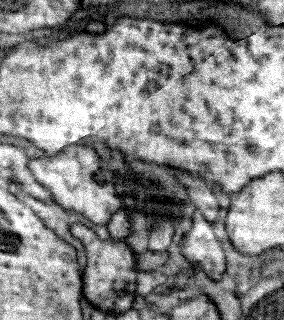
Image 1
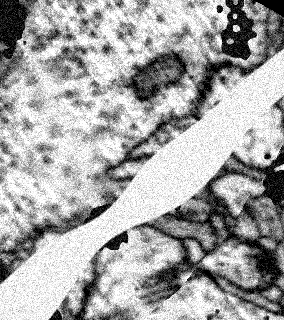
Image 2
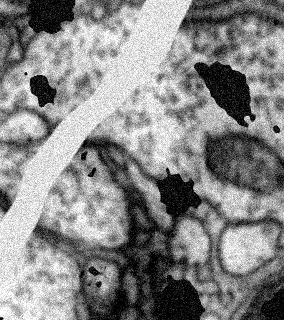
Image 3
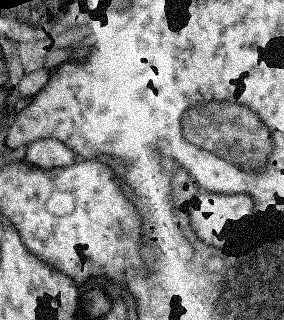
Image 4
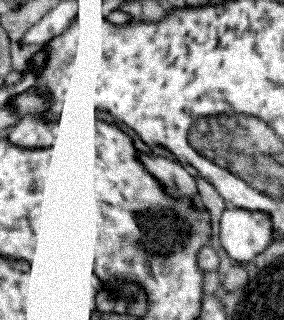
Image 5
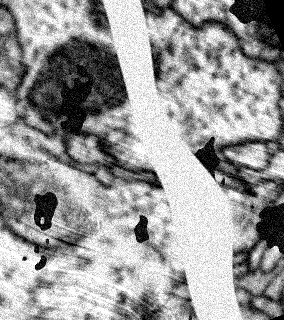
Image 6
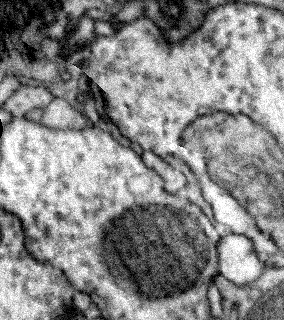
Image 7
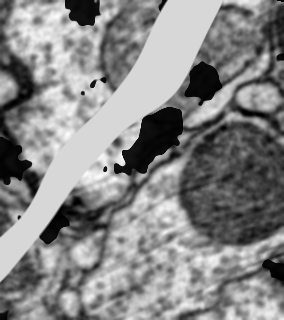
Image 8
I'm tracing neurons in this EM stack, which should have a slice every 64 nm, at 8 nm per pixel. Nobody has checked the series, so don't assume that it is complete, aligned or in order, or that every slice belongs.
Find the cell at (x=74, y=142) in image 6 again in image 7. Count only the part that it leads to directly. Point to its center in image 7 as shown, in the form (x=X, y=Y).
(x=175, y=181)

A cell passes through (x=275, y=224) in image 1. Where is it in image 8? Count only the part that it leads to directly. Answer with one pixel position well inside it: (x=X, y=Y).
(x=263, y=96)

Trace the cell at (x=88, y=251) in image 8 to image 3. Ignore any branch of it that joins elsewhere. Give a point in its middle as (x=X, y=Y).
(x=23, y=126)

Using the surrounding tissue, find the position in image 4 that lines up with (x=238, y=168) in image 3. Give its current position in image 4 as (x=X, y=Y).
(x=215, y=134)

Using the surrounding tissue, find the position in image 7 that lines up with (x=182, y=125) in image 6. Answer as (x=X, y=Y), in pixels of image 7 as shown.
(x=106, y=173)

